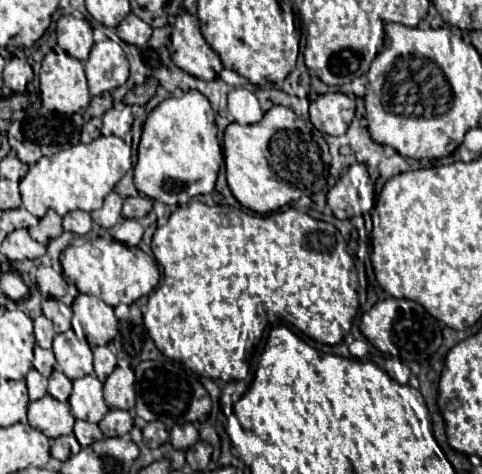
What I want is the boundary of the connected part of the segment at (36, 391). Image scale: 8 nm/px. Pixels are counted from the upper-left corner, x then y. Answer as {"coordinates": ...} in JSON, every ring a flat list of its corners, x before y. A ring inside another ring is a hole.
{"coordinates":[[30,369,30,373,26,375,26,383,28,383,28,395,32,401,40,399,46,395,46,389,48,389,48,381,34,369]]}

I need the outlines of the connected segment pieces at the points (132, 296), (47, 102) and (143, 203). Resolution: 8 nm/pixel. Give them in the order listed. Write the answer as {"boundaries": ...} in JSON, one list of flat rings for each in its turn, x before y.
{"boundaries":[[[111,237,110,242,86,242,86,245,68,245,60,257,60,263,63,268,64,275,72,281,80,293,86,295,94,295,98,299,102,299,104,303,116,307,120,303,134,303,136,299,140,299,142,295,150,294,160,283,161,273,156,261,146,255,142,249,138,247,128,247,124,243,118,243]],[[50,51,42,59,39,80,42,107,48,111,72,115,88,107,90,93,84,65,64,51]],[[138,195,138,197,126,197,124,199,124,209,122,215,128,219,140,219,144,215,148,215,152,209,152,199,146,195]]]}

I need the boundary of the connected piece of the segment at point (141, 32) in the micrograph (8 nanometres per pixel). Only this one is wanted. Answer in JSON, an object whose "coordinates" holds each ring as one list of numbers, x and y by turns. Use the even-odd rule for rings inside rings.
{"coordinates":[[130,13,118,27,116,27,116,33,118,37,124,41,124,43,132,43,132,45,146,45,146,41,150,39,152,35,152,27,148,23,144,23,140,17,136,17,134,13]]}

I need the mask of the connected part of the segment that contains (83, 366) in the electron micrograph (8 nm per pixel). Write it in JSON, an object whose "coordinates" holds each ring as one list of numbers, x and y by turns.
{"coordinates":[[72,329,54,337,54,355,68,379,78,379,94,371,96,347,91,347,92,352,88,344,90,346,90,343,80,341]]}

